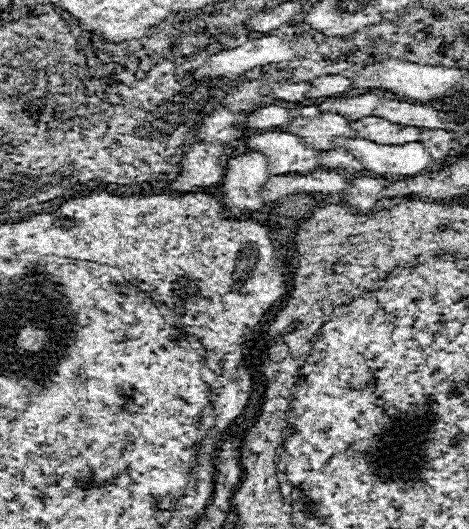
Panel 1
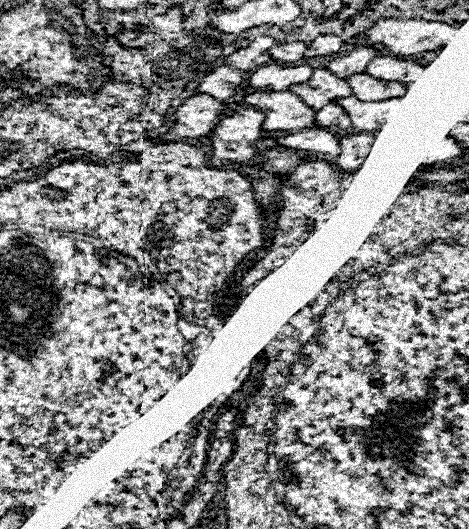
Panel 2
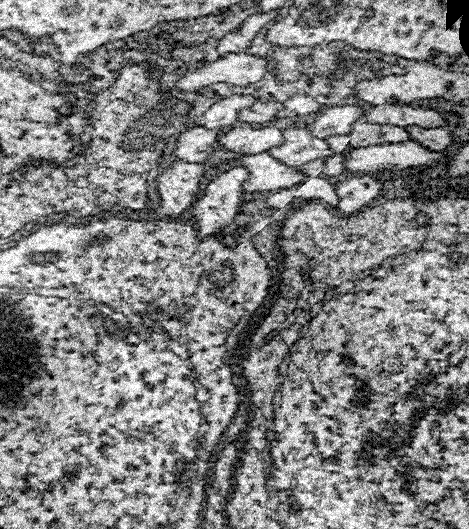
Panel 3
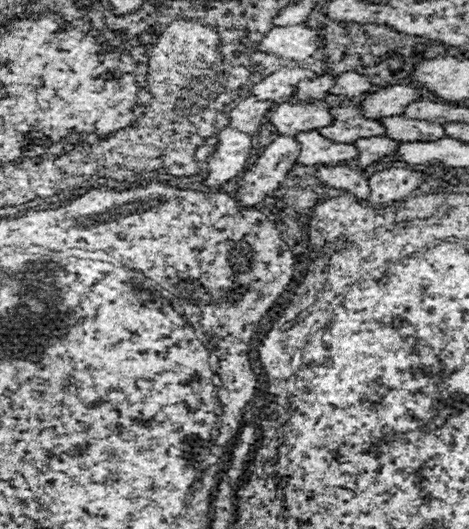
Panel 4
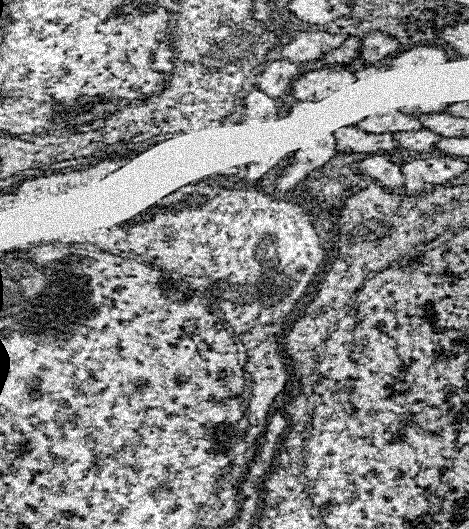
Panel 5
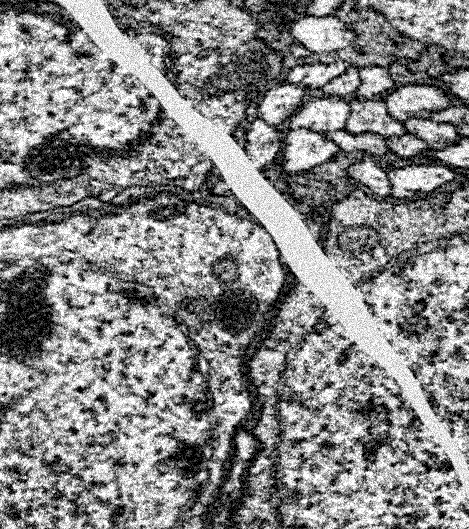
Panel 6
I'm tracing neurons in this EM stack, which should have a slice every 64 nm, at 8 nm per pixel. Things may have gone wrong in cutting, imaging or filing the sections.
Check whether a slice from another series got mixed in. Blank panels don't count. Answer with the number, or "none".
none

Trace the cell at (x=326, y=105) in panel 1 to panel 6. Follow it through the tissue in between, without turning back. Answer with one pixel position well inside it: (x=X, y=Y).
(x=413, y=102)

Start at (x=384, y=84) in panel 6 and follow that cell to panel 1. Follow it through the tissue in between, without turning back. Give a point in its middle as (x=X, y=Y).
(x=329, y=85)

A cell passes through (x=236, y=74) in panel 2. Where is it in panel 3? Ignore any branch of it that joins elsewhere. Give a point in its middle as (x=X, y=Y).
(x=194, y=146)

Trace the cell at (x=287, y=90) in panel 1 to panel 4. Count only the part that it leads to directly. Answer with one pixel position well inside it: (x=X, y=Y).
(x=320, y=88)

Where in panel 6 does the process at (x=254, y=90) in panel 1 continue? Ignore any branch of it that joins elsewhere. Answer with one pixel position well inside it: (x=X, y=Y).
(x=315, y=76)

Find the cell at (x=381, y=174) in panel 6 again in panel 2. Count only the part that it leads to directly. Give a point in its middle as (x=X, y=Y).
(x=317, y=140)

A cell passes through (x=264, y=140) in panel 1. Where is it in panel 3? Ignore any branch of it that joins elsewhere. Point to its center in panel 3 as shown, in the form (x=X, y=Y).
(x=267, y=175)

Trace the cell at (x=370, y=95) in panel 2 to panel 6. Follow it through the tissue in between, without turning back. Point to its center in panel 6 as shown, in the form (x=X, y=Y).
(x=439, y=135)

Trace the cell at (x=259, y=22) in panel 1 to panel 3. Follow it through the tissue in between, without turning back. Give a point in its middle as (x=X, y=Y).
(x=239, y=42)

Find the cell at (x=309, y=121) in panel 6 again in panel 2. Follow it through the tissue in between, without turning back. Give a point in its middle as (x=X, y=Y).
(x=272, y=78)

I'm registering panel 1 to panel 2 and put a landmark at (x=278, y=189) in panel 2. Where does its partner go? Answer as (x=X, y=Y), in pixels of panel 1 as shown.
(x=296, y=234)

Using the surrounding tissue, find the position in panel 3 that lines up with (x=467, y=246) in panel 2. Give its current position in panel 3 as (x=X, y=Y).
(x=436, y=255)

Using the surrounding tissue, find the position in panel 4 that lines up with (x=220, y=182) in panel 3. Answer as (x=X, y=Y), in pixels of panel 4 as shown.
(x=261, y=156)

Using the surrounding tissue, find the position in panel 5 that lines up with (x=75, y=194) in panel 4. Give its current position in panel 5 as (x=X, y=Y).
(x=93, y=156)

